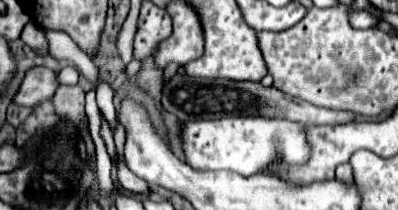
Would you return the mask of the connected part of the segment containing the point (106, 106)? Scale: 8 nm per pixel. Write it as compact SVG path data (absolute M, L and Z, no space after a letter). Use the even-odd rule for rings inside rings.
M105 81L97 83L97 105L105 113L111 127L115 127L115 121L117 121L115 109L113 109L113 95L115 95L115 89L109 83Z

